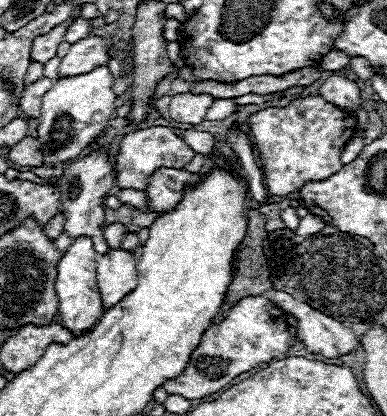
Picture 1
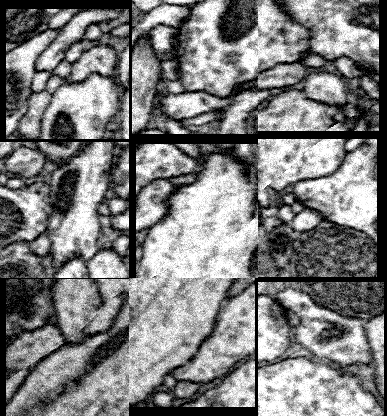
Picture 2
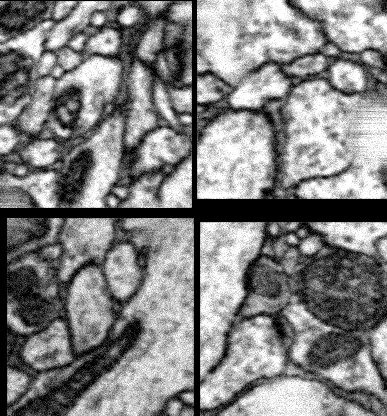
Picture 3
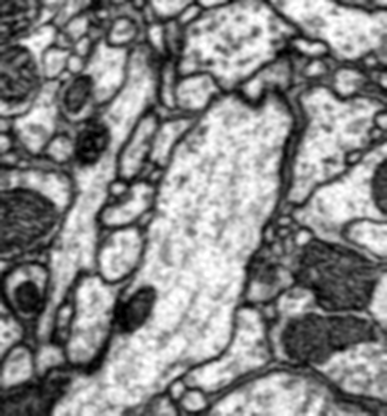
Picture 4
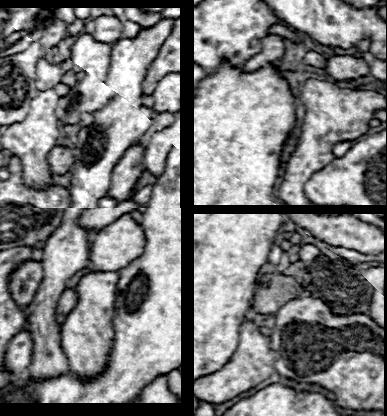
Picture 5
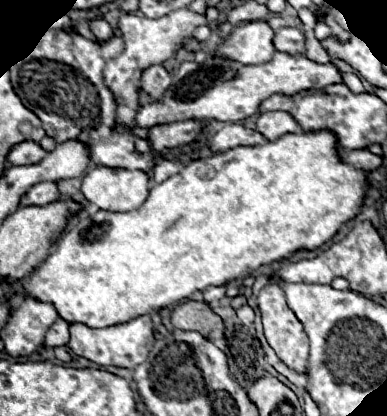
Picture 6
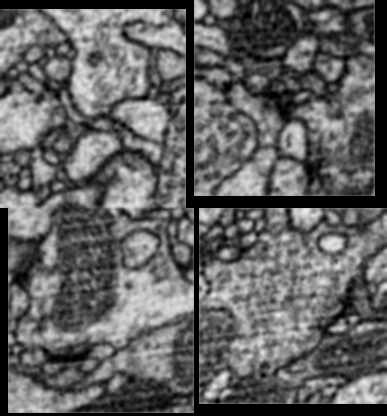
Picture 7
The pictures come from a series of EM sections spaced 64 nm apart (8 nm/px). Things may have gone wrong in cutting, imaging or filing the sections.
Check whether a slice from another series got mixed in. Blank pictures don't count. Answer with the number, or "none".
7

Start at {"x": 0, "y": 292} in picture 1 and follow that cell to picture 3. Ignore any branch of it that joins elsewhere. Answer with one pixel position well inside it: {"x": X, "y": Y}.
{"x": 27, "y": 299}

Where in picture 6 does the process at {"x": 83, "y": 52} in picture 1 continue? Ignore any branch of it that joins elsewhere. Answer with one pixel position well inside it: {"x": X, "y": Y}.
{"x": 290, "y": 42}

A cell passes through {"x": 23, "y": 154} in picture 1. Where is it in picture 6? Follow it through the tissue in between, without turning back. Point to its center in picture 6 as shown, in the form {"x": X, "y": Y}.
{"x": 154, "y": 81}

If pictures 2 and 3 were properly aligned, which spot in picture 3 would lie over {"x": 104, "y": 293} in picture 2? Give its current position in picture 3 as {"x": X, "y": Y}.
{"x": 113, "y": 293}

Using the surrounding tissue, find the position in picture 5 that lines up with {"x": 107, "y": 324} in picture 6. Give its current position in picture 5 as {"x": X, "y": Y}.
{"x": 221, "y": 362}

